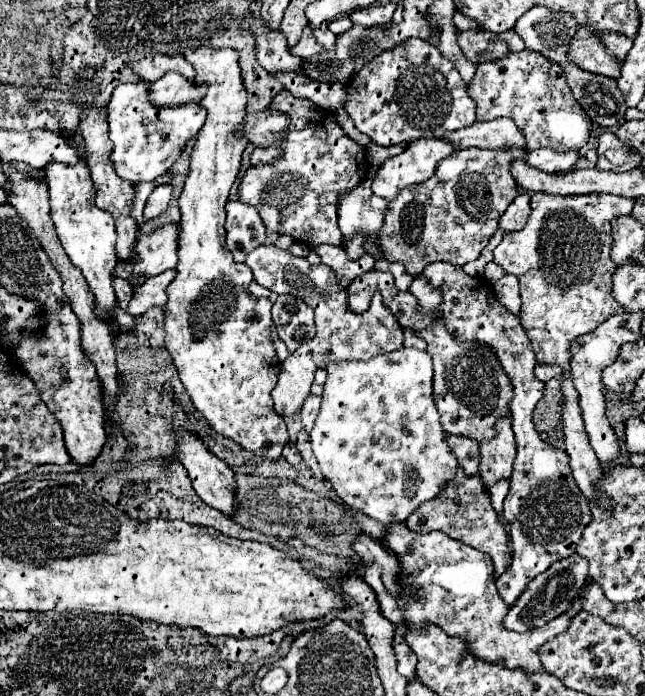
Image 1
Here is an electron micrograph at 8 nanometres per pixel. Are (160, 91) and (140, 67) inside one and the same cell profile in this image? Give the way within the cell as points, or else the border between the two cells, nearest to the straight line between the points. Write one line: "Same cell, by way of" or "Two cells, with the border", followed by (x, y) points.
Two cells, with the border (149, 86), (153, 82), (160, 80), (170, 71), (178, 72), (189, 82), (196, 83)

